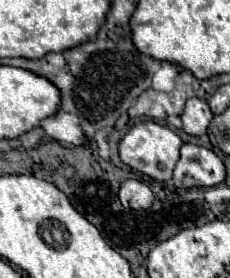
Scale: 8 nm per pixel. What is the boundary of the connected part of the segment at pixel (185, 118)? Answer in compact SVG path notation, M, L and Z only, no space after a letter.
M189 99L181 115L183 131L189 135L203 135L213 119L213 113L205 99Z

